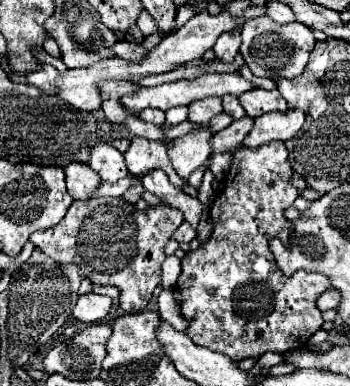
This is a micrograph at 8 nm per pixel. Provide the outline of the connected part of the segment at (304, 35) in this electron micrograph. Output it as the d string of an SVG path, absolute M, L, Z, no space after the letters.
M260 16L260 18L244 22L240 54L246 60L248 68L256 76L296 78L304 70L314 44L316 44L316 38L314 38L314 34L312 34L312 30L308 26L304 26L300 22L280 26L280 24L272 22L272 18Z

